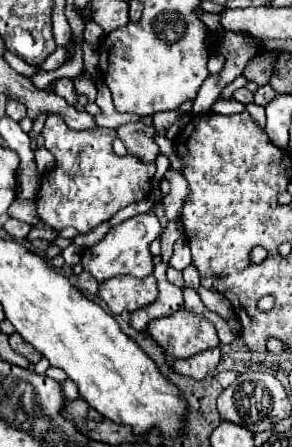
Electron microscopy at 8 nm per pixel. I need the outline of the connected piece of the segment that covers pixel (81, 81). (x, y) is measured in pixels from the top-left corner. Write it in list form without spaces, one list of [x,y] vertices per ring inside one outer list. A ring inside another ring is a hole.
[[[82,72],[73,79],[75,90],[78,94],[84,94],[88,97],[89,102],[95,102],[97,88],[90,76]]]

